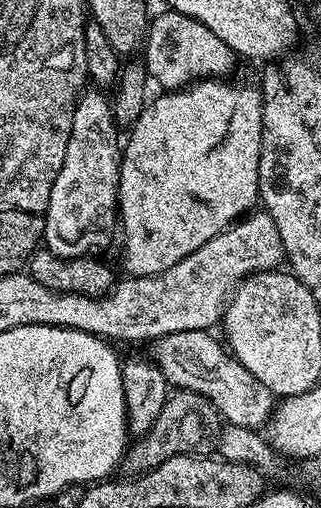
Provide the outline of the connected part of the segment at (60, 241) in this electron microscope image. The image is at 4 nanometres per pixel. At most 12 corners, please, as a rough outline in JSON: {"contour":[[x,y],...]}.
{"contour":[[79,94],[45,249],[97,255],[118,221],[119,127]]}

